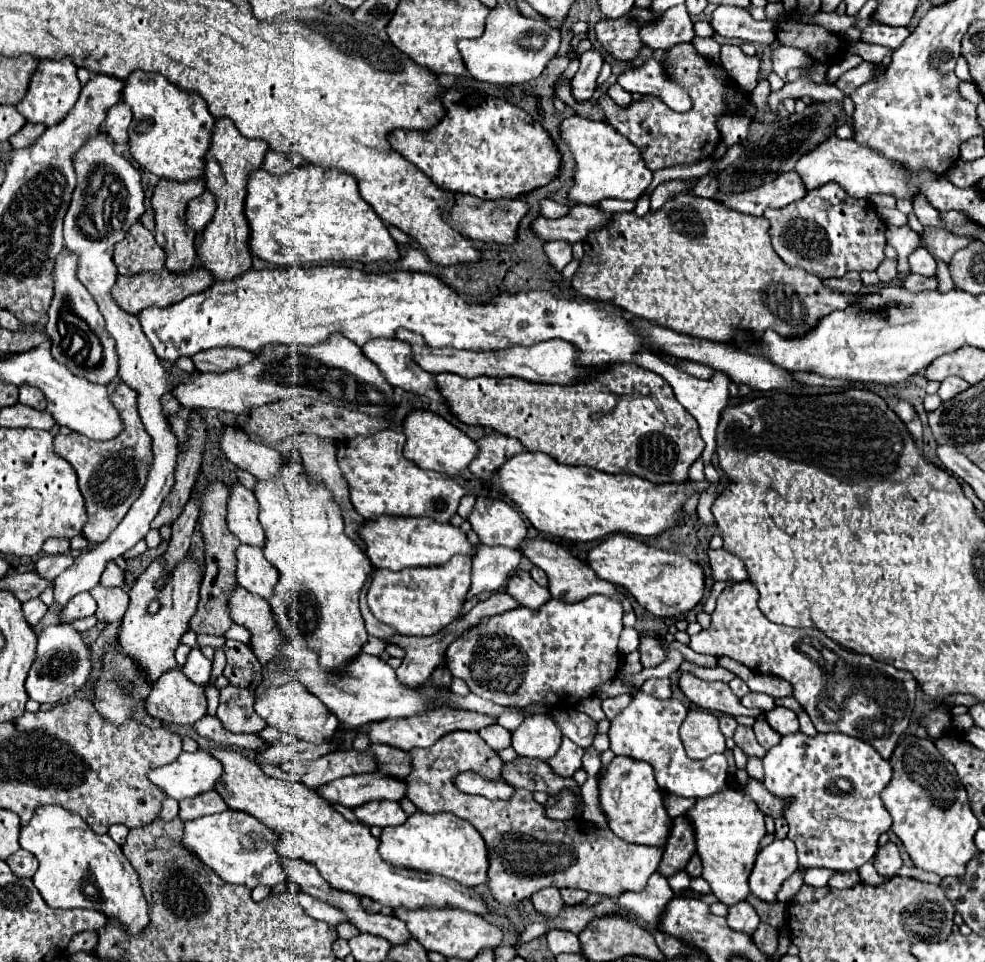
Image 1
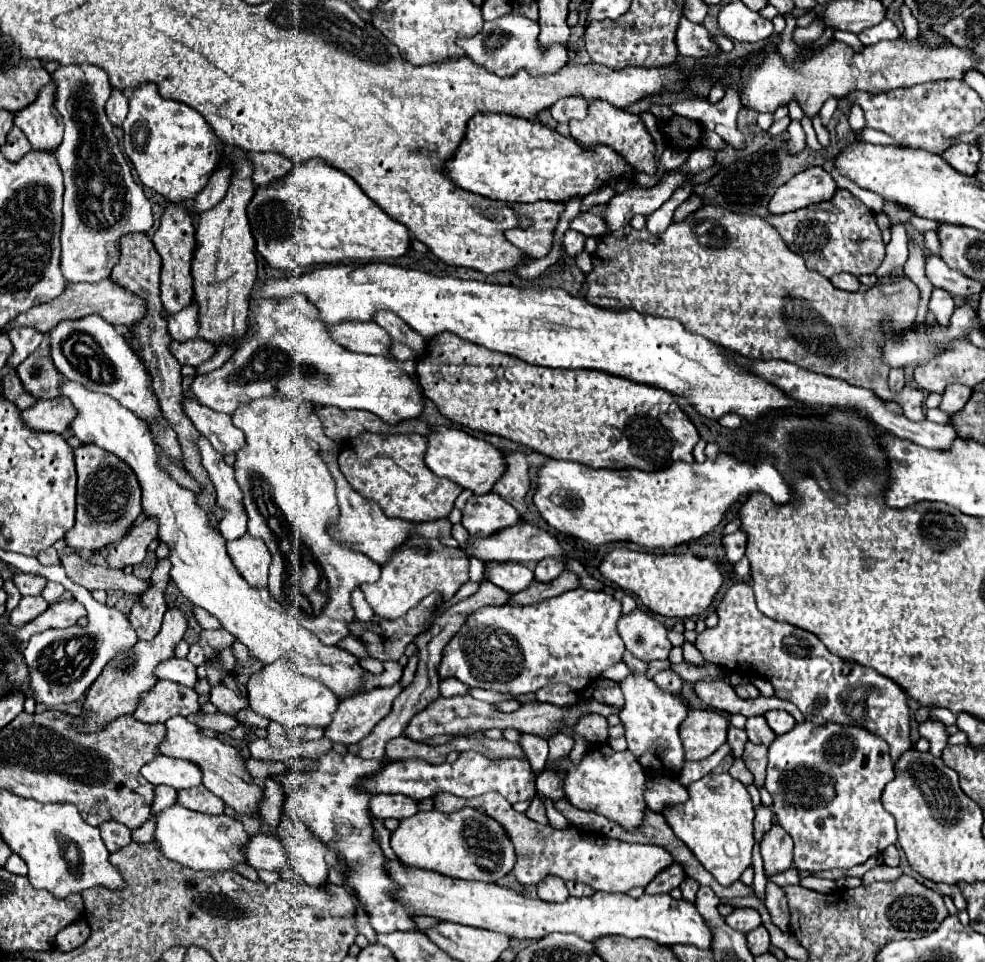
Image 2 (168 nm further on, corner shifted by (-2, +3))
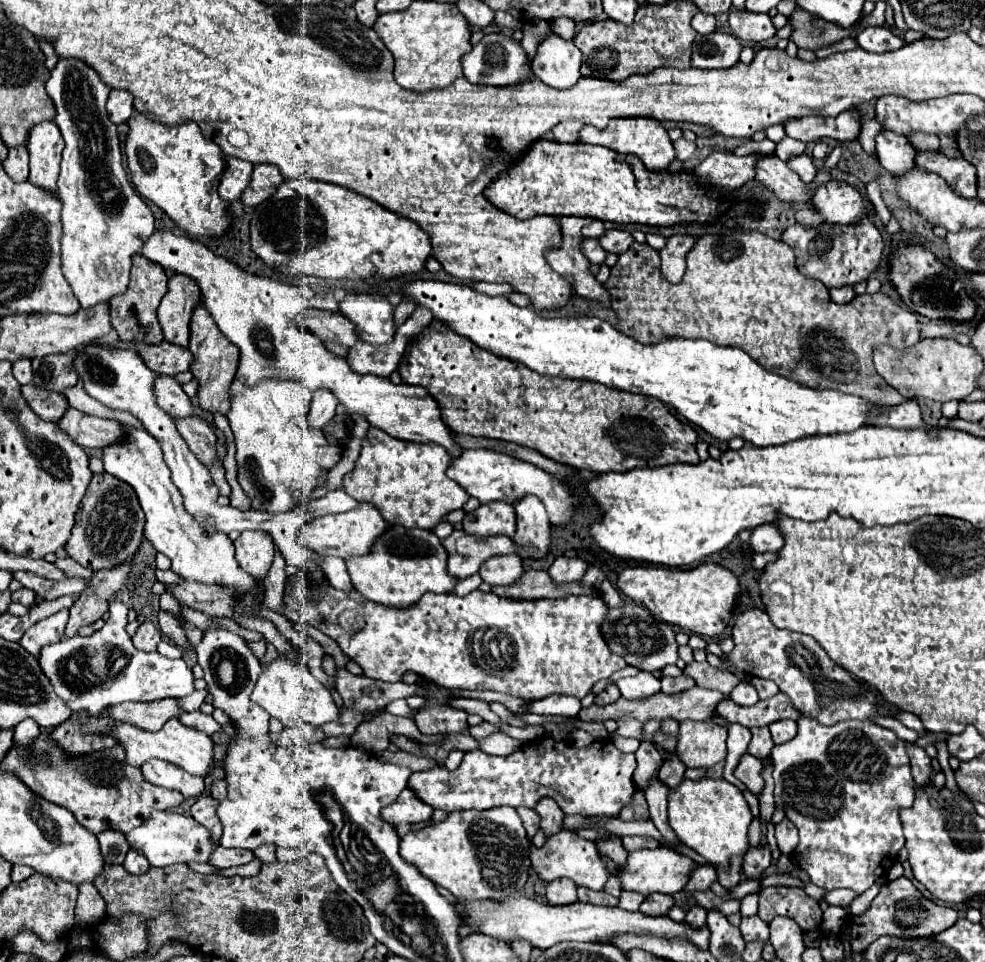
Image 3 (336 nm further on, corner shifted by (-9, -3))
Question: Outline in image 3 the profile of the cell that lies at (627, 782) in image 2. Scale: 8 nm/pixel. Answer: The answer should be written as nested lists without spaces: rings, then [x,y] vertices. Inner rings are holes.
[[[541,737],[523,743],[507,757],[495,757],[475,749],[465,753],[463,763],[455,771],[433,767],[429,771],[413,773],[409,779],[409,789],[413,789],[421,801],[433,805],[433,809],[443,809],[449,813],[467,809],[483,811],[501,805],[533,809],[539,799],[551,797],[565,815],[615,817],[635,793],[635,767],[635,755],[621,753],[609,739],[593,741],[591,745],[577,749],[567,741]]]

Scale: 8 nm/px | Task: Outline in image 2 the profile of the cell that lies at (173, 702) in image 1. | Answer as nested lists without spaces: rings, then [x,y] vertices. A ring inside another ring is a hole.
[[[158,681],[156,687],[142,697],[138,709],[132,713],[142,723],[164,723],[174,715],[198,713],[198,693],[190,687],[172,681]]]

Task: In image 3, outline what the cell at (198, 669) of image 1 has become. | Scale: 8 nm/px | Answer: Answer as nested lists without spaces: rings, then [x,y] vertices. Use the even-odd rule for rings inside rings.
[[[109,601],[109,621],[91,637],[63,639],[41,649],[39,665],[49,677],[55,693],[67,701],[71,711],[97,715],[107,707],[125,701],[157,701],[167,697],[185,697],[193,693],[193,673],[183,659],[169,659],[155,653],[139,653],[125,633],[129,607],[123,601]]]

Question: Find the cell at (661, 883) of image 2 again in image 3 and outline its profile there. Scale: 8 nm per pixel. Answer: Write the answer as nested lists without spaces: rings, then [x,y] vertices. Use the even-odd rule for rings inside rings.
[[[655,893],[655,895],[649,895],[647,901],[641,903],[639,911],[641,911],[643,915],[649,915],[649,917],[661,917],[661,915],[667,915],[667,911],[669,911],[671,907],[673,907],[673,897]]]

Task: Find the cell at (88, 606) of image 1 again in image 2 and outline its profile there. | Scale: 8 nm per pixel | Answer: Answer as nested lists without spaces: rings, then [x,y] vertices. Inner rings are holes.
[[[64,599],[64,601],[58,601],[54,605],[50,605],[42,615],[38,615],[34,621],[30,621],[28,625],[24,627],[12,627],[8,625],[6,633],[8,635],[16,635],[22,643],[28,643],[28,639],[34,635],[34,633],[40,633],[40,631],[46,631],[50,627],[72,627],[76,625],[76,621],[80,617],[86,617],[86,609],[76,601],[76,599]]]

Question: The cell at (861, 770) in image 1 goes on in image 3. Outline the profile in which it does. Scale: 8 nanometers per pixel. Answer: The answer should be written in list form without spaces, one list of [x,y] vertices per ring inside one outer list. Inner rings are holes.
[[[801,715],[797,719],[797,735],[783,743],[783,745],[775,745],[771,751],[771,761],[773,761],[773,779],[775,779],[775,803],[785,811],[787,819],[791,819],[795,823],[795,827],[799,829],[799,845],[793,849],[791,857],[793,861],[807,871],[809,881],[821,889],[851,889],[857,895],[861,895],[863,891],[867,891],[875,879],[883,877],[891,865],[897,861],[897,853],[901,851],[901,847],[905,845],[905,837],[903,837],[903,829],[901,829],[901,819],[899,819],[899,811],[903,807],[911,807],[915,801],[915,781],[913,775],[909,771],[909,757],[907,757],[907,741],[899,739],[893,731],[883,729],[881,725],[873,723],[873,721],[841,721],[837,725],[825,727],[821,725],[815,717],[809,715]]]

